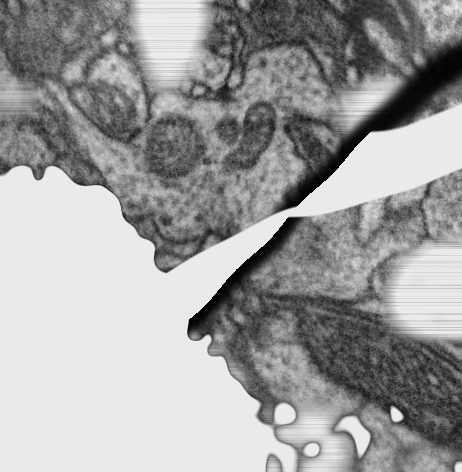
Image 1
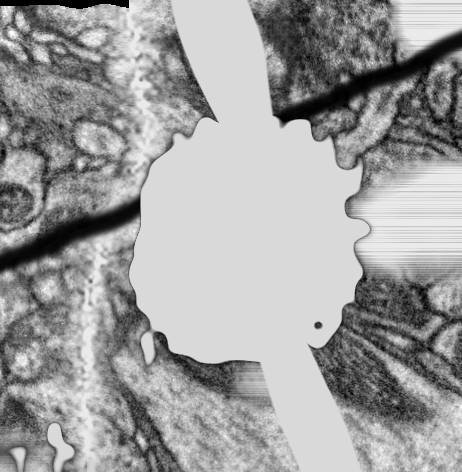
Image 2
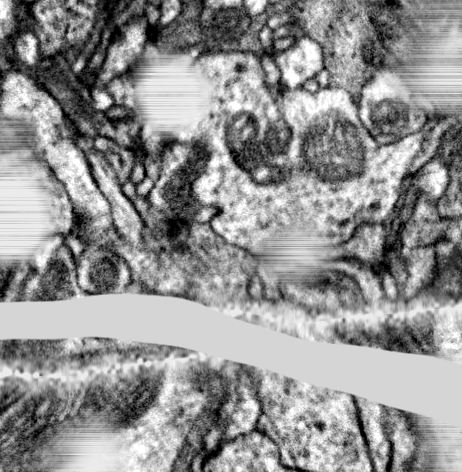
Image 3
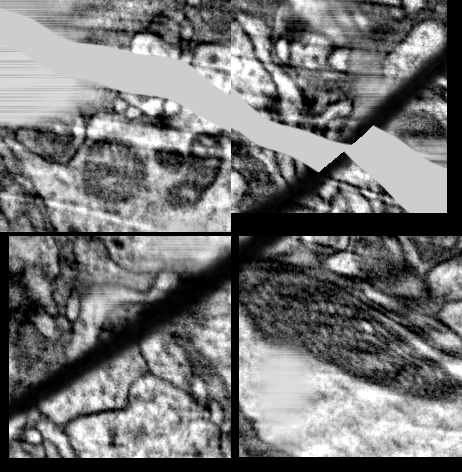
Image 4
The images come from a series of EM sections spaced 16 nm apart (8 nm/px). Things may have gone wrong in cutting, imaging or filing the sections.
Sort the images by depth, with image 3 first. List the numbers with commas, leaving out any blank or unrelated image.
3, 4, 1, 2

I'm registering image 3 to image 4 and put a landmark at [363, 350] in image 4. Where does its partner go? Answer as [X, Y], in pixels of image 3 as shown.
[49, 436]

